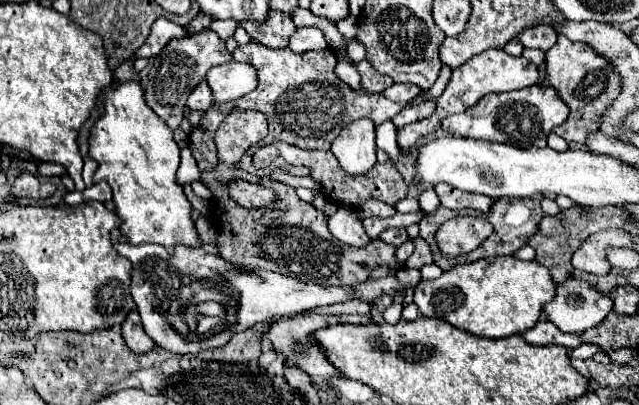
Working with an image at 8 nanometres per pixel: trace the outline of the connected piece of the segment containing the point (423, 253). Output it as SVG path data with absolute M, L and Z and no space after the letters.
M417 239L415 251L413 251L413 255L405 261L405 265L407 265L407 267L413 267L413 269L421 269L423 265L429 265L429 263L433 263L433 253L431 253L427 241L425 241L425 239Z

